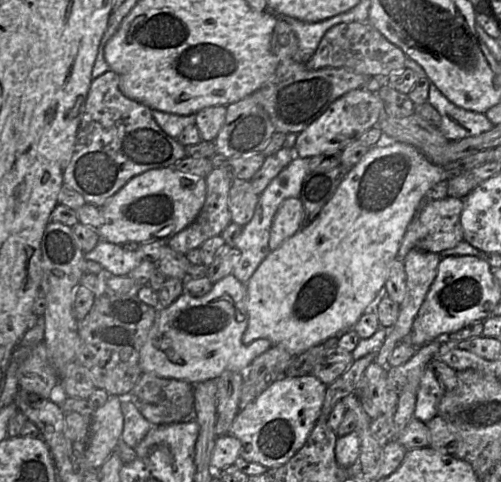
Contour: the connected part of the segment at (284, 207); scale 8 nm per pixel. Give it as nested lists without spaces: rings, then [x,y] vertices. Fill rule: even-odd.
[[[300,197],[284,200],[277,209],[271,226],[269,249],[274,251],[303,227],[304,207]]]

